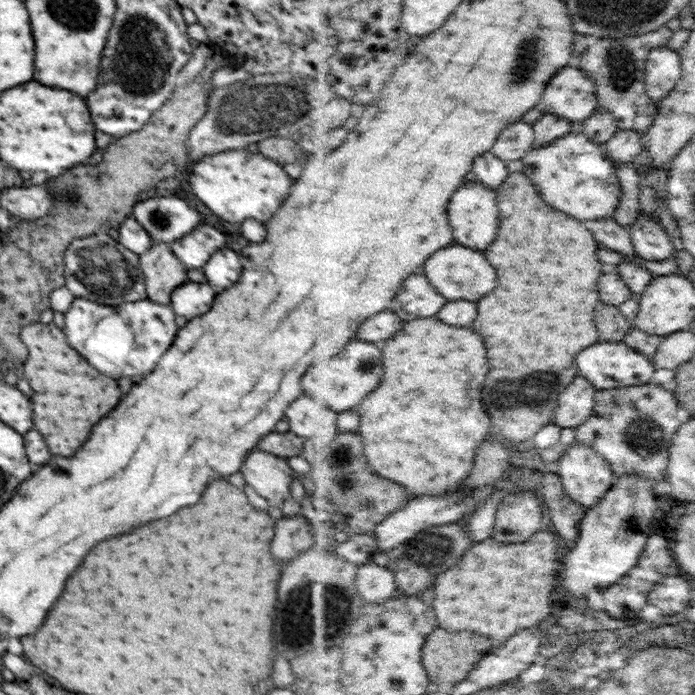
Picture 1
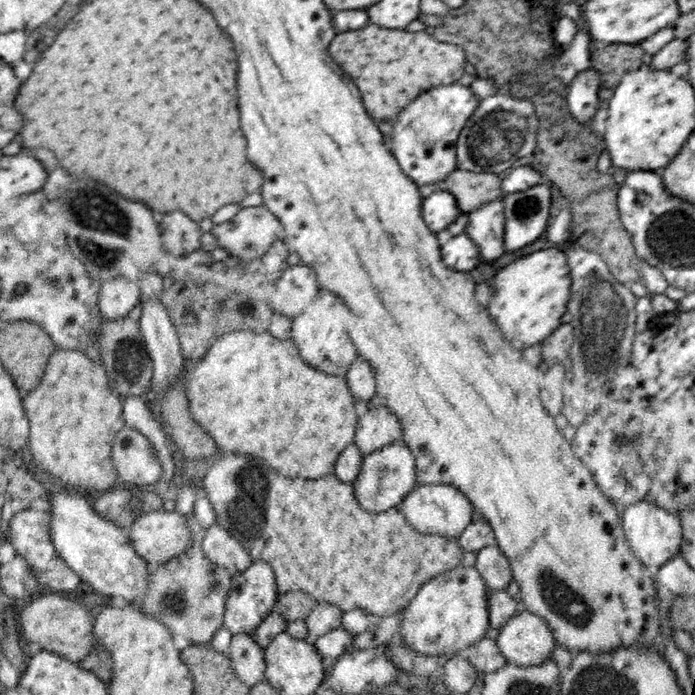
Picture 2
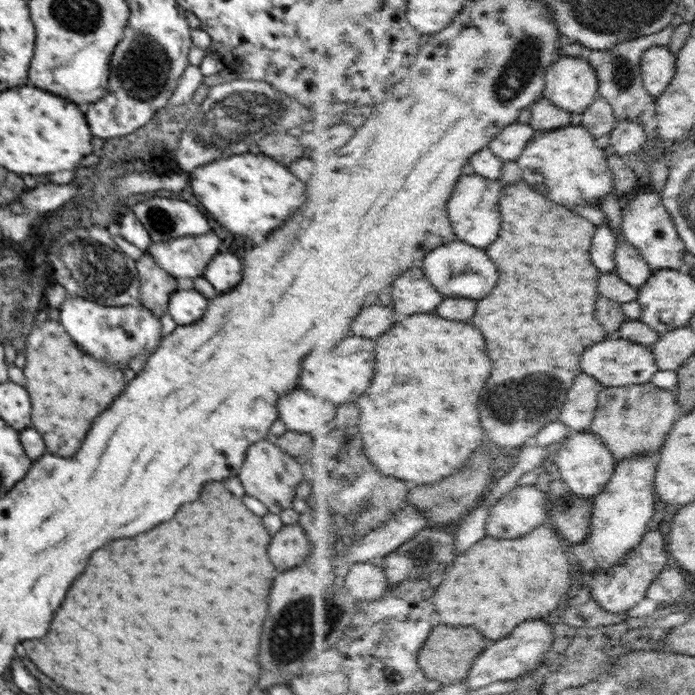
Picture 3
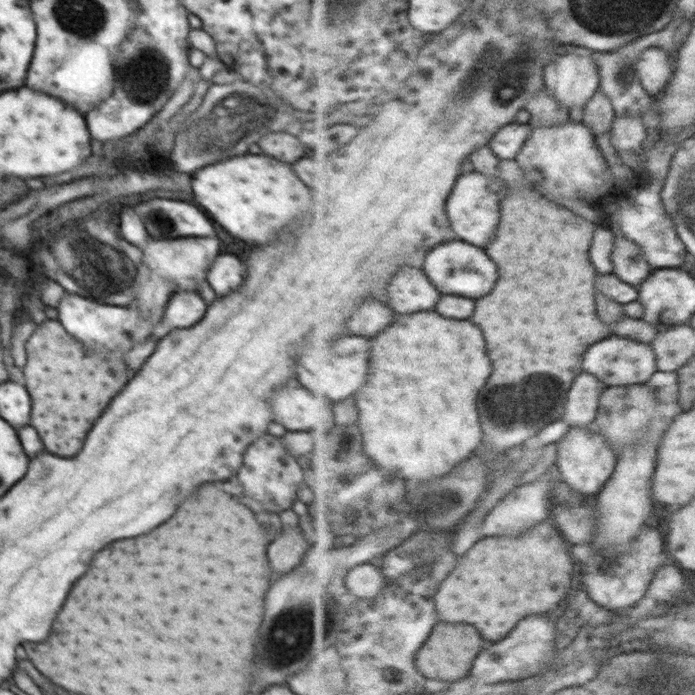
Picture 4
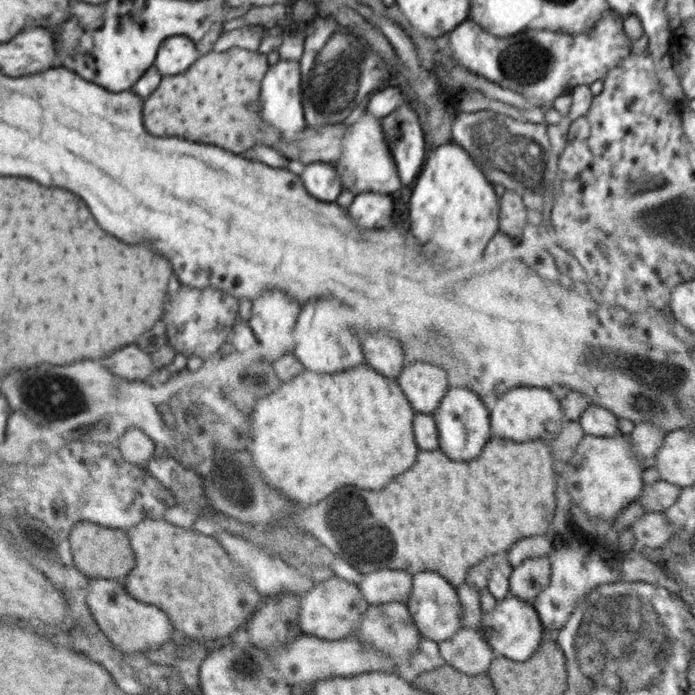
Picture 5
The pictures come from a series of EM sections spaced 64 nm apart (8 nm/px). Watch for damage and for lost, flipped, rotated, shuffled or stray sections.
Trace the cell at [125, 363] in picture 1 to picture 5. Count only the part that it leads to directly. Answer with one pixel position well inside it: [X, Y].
[282, 108]

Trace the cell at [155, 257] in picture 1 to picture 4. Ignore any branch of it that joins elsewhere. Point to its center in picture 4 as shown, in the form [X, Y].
[153, 292]

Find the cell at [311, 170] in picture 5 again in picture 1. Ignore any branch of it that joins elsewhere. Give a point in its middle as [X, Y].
[194, 299]

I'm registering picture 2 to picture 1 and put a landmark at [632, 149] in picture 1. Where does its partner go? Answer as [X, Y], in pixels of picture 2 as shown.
[450, 679]

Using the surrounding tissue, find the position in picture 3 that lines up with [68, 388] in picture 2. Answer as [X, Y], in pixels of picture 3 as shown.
[471, 601]

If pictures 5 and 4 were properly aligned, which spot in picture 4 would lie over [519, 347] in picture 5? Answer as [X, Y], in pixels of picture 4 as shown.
[409, 187]

